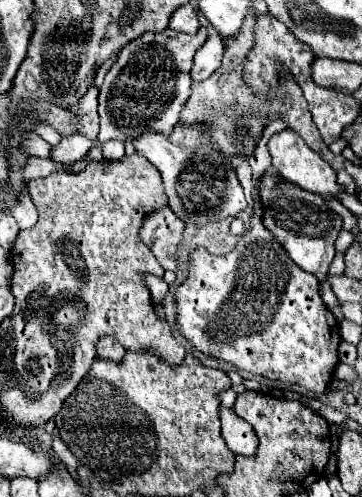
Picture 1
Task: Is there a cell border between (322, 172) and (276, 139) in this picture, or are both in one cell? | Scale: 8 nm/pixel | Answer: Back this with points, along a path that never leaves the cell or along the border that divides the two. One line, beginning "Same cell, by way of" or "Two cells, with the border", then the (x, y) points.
Same cell, by way of (292, 155)

